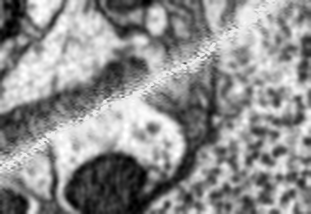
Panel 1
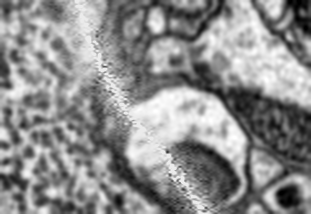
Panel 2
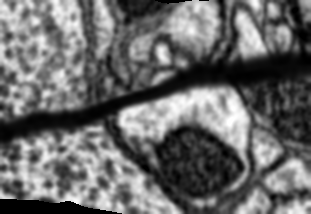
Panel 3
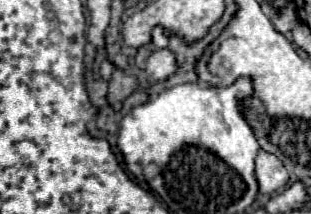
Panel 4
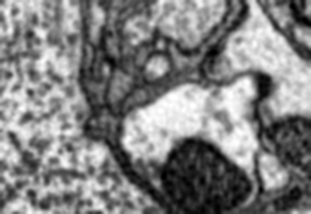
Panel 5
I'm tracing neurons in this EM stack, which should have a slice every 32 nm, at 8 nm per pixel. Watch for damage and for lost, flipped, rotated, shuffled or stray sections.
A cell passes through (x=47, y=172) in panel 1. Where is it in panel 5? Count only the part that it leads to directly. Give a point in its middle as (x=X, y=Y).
(x=274, y=176)

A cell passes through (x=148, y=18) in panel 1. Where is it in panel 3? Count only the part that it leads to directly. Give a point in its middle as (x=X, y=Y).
(x=163, y=54)

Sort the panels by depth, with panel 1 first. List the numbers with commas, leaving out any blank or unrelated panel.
1, 2, 3, 4, 5

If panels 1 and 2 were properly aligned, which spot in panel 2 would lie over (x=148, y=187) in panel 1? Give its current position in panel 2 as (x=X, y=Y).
(x=162, y=188)

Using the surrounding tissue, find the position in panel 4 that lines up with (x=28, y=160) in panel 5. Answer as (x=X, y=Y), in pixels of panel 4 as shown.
(x=28, y=160)

